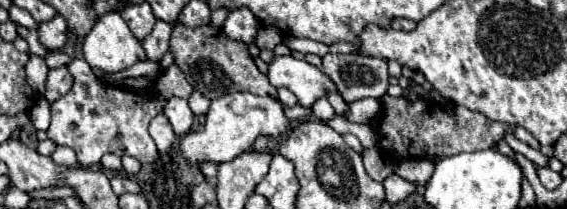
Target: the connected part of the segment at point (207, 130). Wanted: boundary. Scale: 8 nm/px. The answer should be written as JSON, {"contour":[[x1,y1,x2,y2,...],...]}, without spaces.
{"contour":[[251,92,225,94,211,102,207,112,207,122,201,132,183,136,181,152,191,164,201,164,205,160,231,162,239,154,253,148,259,136,281,136,289,130,289,118,285,116,285,106,273,96,255,96]]}

